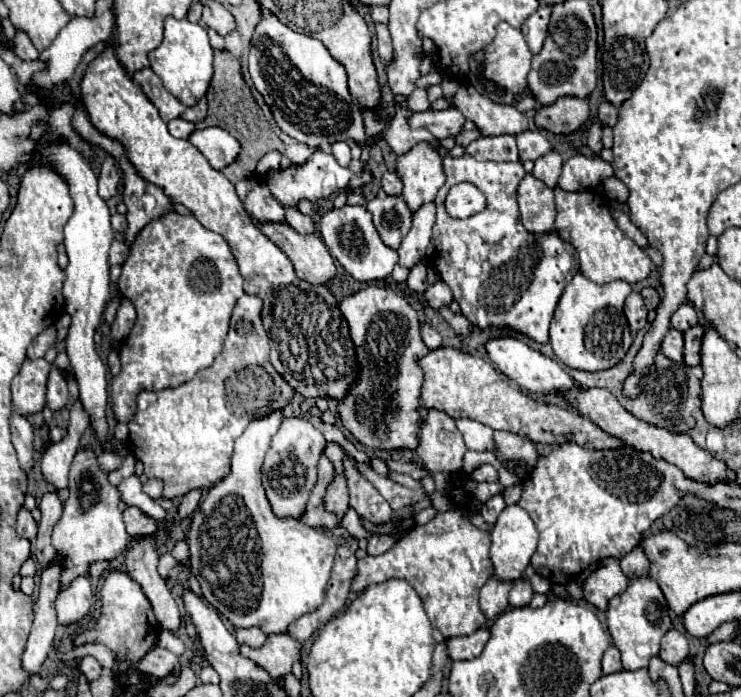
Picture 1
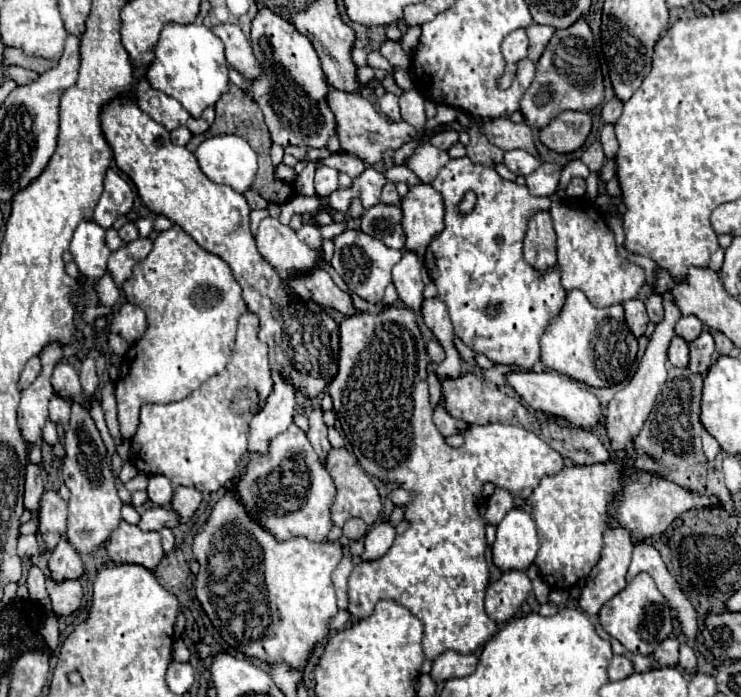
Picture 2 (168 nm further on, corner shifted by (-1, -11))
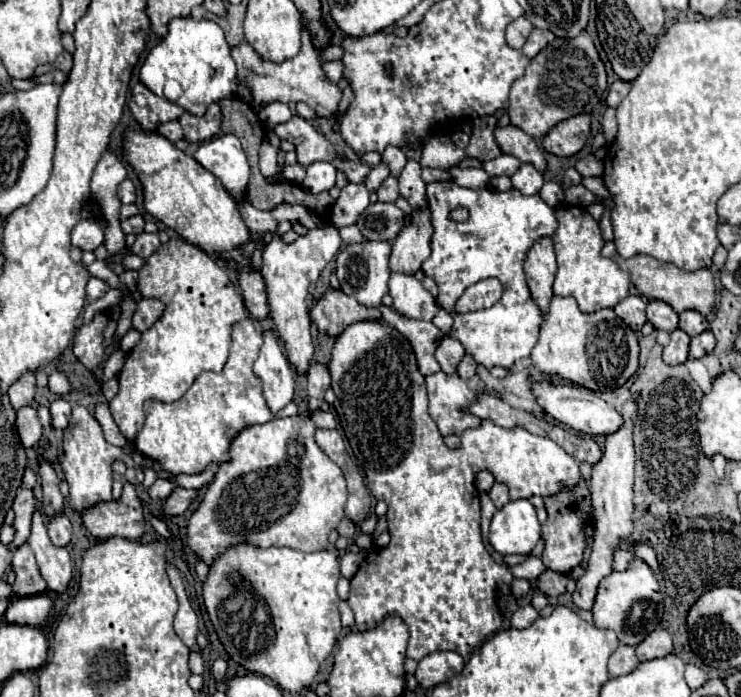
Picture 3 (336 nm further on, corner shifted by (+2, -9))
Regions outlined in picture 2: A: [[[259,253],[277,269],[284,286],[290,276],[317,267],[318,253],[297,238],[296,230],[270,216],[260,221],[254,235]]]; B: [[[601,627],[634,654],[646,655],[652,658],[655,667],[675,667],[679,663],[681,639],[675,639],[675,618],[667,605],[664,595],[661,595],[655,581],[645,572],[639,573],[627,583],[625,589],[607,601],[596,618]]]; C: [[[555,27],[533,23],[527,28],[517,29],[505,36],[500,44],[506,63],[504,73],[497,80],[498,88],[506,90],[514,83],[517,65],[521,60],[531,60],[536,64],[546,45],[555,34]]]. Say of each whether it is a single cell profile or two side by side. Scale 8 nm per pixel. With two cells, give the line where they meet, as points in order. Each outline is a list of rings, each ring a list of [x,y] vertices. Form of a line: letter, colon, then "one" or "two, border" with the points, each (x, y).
A: one
B: two, border (673, 634), (667, 636), (652, 651), (650, 656)
C: two, border (525, 28), (527, 43), (527, 58)

